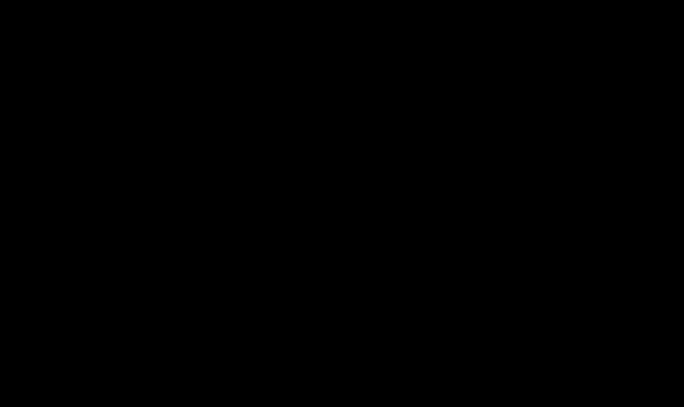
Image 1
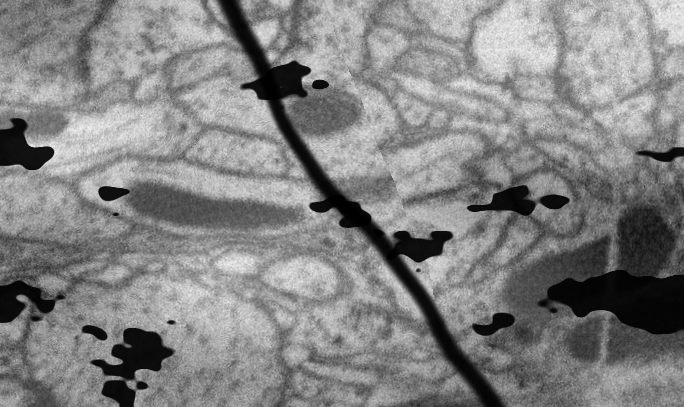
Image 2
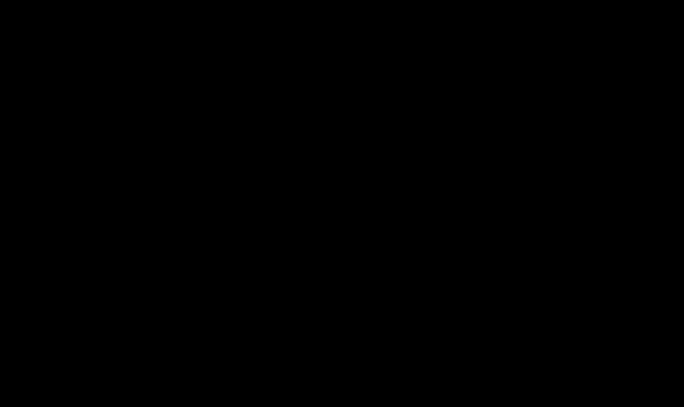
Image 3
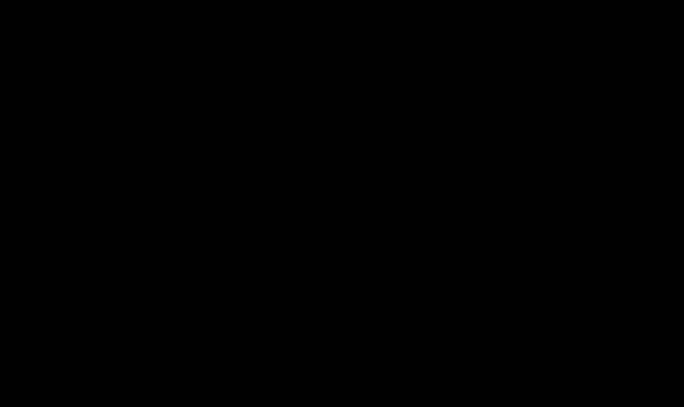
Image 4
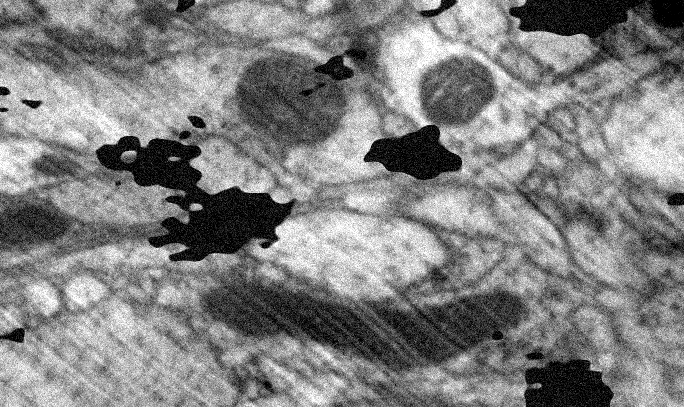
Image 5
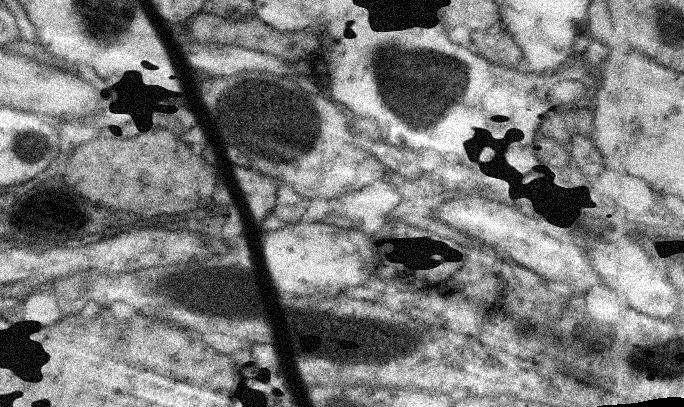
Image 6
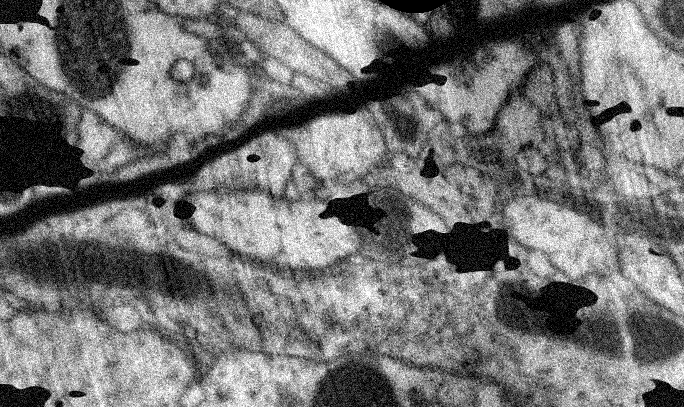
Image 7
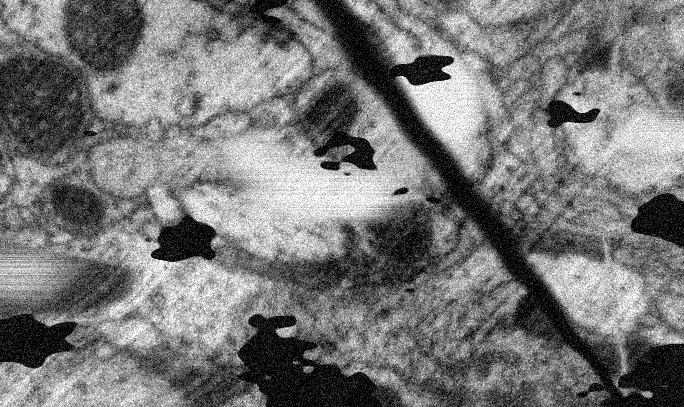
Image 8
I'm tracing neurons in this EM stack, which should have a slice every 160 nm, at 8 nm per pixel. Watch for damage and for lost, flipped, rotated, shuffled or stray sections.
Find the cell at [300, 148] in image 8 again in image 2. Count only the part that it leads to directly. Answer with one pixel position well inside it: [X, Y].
[223, 151]

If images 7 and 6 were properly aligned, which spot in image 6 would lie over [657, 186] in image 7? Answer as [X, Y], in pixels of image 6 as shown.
[667, 203]

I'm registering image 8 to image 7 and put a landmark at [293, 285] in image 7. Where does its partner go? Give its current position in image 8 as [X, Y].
[327, 289]

